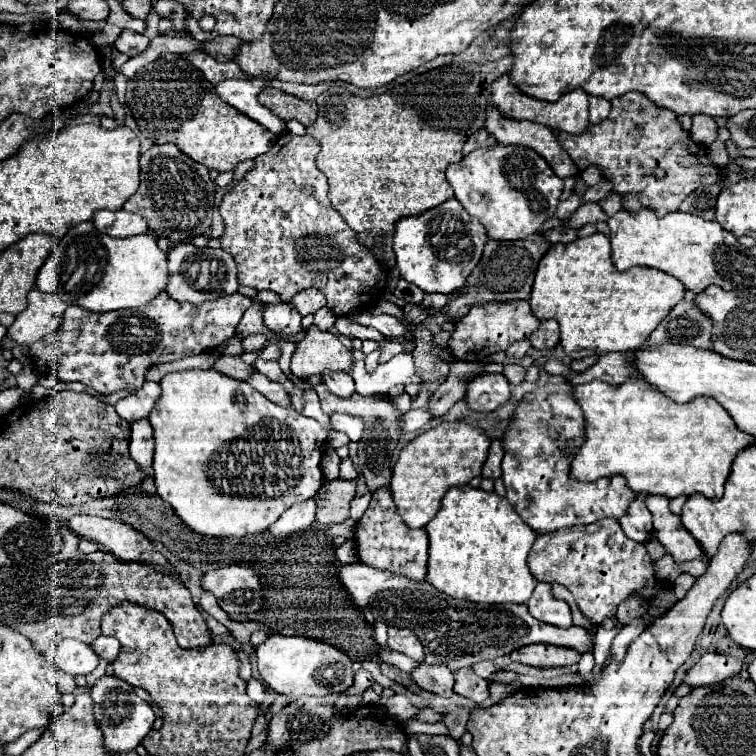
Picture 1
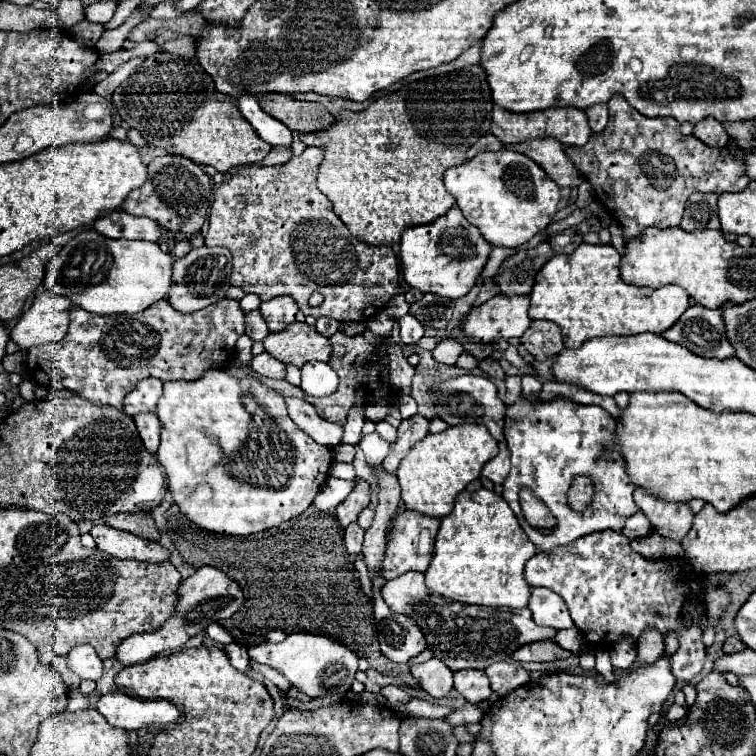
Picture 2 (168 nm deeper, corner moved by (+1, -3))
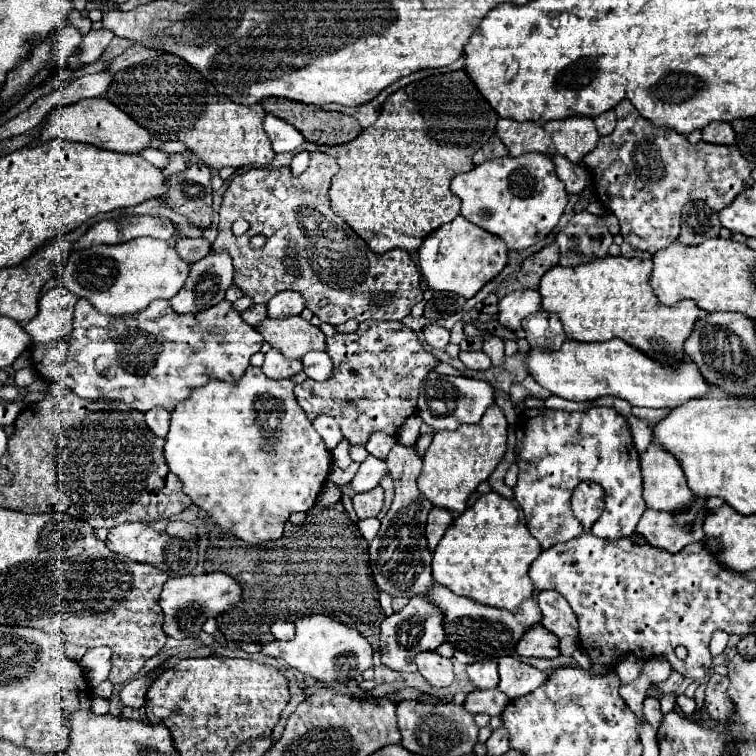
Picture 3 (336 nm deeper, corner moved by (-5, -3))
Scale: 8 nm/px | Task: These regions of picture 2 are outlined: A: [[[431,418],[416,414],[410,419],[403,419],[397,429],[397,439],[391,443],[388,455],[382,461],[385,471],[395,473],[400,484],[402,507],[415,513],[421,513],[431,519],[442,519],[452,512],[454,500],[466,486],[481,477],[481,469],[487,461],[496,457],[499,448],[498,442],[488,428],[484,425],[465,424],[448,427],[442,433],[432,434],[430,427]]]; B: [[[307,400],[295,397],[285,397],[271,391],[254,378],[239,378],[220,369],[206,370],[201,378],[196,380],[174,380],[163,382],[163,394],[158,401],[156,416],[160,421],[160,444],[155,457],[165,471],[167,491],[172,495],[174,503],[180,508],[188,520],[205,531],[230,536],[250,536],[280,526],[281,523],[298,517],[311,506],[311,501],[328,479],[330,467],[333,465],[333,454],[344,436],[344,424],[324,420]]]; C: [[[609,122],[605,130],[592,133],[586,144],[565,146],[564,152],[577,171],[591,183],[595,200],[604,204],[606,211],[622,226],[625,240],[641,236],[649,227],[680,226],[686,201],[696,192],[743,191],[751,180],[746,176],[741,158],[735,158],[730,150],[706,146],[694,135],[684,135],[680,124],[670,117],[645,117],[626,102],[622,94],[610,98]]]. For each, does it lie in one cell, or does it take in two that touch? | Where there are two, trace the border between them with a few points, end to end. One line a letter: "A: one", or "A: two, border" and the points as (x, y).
A: two, border (430, 433), (426, 434), (409, 450), (399, 462), (395, 472)
B: two, border (285, 397), (284, 404), (287, 414), (316, 442), (327, 445), (333, 451)
C: one

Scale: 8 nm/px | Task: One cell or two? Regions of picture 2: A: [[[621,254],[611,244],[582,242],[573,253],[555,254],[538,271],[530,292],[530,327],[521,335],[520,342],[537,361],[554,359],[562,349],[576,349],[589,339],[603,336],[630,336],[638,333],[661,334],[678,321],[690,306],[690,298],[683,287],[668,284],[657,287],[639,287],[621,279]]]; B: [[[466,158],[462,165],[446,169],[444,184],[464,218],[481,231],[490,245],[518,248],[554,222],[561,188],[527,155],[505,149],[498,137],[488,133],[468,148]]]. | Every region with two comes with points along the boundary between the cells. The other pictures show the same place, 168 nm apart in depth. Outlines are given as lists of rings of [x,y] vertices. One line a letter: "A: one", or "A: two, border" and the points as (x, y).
A: two, border (531, 320), (547, 319), (553, 322), (561, 331), (562, 343), (565, 347)
B: two, border (503, 147), (496, 150), (483, 150), (467, 160)

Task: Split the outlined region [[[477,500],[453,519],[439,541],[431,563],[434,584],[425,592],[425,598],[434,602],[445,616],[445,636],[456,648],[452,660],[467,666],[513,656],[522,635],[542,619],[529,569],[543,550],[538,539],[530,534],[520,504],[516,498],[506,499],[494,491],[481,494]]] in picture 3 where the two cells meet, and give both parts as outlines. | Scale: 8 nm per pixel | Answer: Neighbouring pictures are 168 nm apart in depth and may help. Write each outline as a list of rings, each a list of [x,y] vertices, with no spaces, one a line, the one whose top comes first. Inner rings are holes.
[[[489,491],[477,500],[453,519],[439,541],[433,552],[432,578],[458,596],[514,611],[523,601],[536,595],[529,569],[543,550],[538,539],[530,534],[516,498],[506,499]]]
[[[434,582],[429,592],[425,592],[425,598],[434,602],[445,616],[443,623],[445,636],[447,636],[447,641],[456,648],[452,660],[467,666],[480,661],[499,660],[503,656],[513,656],[516,644],[522,635],[535,623],[540,623],[542,619],[536,595],[523,601],[514,611],[508,611],[482,605],[468,597],[458,596],[450,589]]]

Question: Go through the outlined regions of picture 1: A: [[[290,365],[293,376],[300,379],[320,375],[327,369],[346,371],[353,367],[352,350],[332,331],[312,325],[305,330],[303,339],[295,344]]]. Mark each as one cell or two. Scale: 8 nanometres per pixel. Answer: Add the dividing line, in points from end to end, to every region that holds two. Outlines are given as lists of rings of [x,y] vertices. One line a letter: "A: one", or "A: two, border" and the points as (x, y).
A: one

